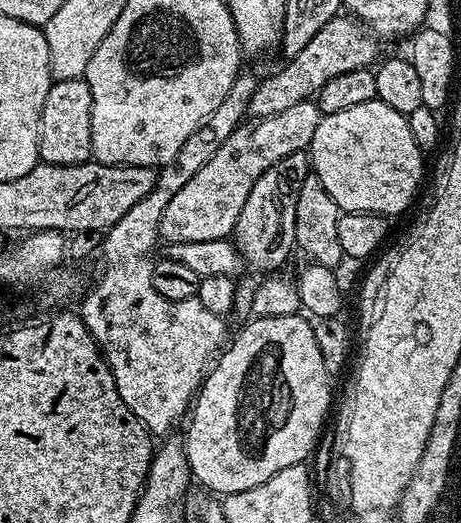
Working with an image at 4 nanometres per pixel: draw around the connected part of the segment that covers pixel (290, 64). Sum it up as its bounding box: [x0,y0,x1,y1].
[248,18,378,116]

